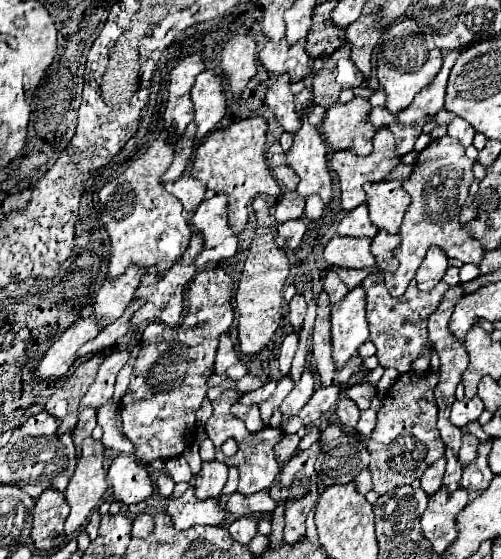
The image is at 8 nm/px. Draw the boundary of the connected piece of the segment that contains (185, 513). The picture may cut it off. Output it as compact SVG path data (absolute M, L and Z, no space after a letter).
M188 487L182 497L170 497L166 513L178 531L194 525L220 525L226 515L216 499L196 499L192 487Z

